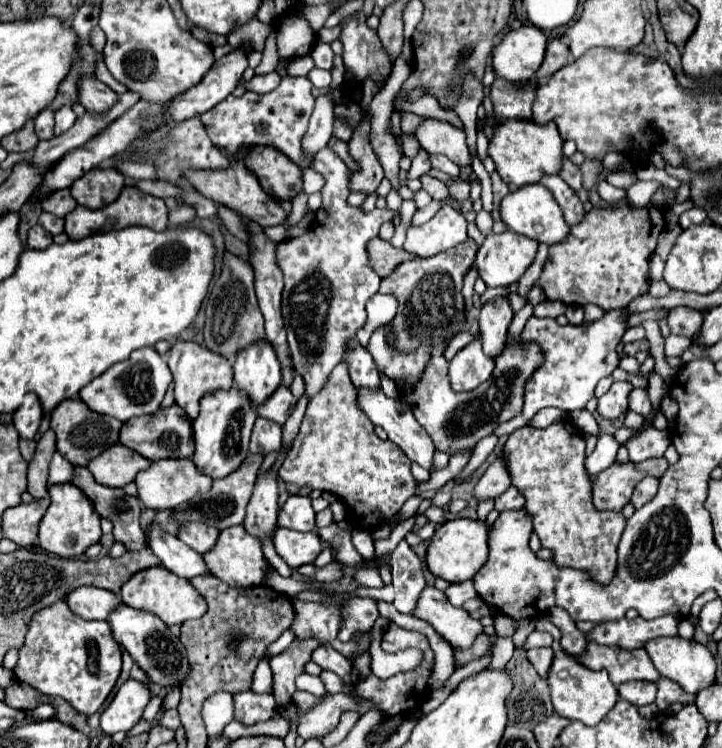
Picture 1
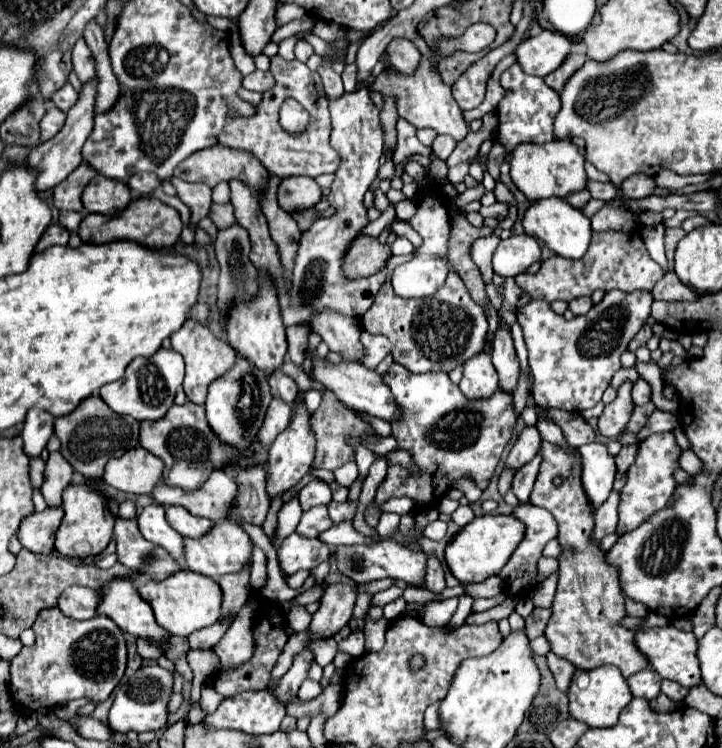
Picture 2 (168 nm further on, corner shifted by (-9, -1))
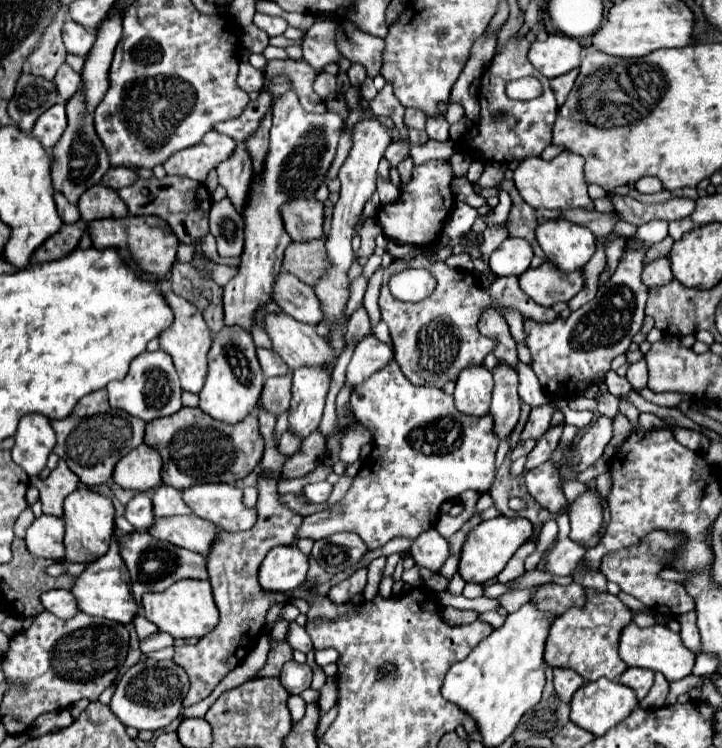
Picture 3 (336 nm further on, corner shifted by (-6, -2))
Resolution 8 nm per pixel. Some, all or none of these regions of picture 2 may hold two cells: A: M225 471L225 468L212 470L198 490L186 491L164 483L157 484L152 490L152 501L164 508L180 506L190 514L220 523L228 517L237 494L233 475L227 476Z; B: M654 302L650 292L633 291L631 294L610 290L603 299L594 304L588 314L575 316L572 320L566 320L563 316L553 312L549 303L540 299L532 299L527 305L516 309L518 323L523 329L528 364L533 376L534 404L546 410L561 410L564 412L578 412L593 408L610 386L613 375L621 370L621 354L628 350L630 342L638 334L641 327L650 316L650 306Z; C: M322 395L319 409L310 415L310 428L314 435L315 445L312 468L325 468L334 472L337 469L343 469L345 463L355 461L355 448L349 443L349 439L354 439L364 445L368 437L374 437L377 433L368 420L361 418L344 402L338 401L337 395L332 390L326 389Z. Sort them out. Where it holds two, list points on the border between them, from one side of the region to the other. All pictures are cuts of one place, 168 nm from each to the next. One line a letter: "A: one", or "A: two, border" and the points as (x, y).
A: one
B: one
C: one

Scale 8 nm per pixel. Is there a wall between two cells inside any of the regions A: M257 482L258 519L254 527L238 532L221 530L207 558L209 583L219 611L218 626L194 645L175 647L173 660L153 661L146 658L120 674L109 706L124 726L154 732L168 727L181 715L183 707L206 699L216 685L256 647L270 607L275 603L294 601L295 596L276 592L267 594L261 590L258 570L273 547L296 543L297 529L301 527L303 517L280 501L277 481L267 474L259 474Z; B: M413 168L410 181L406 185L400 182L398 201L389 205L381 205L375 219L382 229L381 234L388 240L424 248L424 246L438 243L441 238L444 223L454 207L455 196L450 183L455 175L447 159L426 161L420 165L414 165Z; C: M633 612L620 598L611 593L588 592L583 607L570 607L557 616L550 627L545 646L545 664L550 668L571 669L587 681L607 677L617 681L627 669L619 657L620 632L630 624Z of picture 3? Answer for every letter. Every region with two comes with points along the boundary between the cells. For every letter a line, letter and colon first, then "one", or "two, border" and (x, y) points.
A: two, border (172, 660), (185, 671), (189, 681), (189, 689), (182, 699), (183, 706)
B: one
C: one

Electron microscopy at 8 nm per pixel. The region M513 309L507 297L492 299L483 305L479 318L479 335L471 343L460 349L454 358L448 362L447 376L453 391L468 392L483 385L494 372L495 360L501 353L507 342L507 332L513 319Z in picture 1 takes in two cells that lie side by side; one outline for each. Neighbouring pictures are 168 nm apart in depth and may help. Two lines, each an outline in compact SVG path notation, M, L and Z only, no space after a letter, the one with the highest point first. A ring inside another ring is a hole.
M507 297L492 299L483 305L479 318L479 335L483 353L496 360L507 342L507 332L513 319L513 309Z
M477 337L448 362L447 376L450 387L457 392L473 391L492 376L494 367L495 360L483 353L483 345Z

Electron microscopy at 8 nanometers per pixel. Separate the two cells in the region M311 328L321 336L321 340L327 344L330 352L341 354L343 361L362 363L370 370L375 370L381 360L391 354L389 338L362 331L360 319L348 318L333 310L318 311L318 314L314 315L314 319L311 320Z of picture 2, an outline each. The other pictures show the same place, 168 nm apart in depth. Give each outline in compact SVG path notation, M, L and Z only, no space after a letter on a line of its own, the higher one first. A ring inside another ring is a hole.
M333 310L318 311L311 320L311 328L321 336L330 352L341 354L343 361L362 363L366 353L360 341L360 319L348 318Z
M362 331L360 341L362 349L366 353L365 358L362 359L362 364L370 370L375 370L381 360L388 354L391 354L390 340L386 336L369 334L369 332Z

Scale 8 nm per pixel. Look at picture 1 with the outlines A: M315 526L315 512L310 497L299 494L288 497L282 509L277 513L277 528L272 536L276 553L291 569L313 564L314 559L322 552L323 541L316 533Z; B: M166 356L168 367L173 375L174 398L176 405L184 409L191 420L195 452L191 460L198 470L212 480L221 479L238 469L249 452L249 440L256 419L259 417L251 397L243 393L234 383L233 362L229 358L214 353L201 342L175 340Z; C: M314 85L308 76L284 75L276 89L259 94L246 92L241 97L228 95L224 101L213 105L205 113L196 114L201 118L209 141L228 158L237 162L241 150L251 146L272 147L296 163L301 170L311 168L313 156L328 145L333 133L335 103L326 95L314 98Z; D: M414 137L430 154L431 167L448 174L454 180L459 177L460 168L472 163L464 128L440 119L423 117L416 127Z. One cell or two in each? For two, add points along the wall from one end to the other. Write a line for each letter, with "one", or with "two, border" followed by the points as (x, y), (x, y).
A: two, border (277, 526), (301, 531), (315, 529)
B: two, border (233, 382), (227, 388), (217, 388), (206, 392), (199, 399), (198, 412), (191, 420)
C: two, border (315, 98), (313, 109), (308, 119), (308, 126), (301, 141), (302, 147), (312, 156)
D: two, border (430, 154), (443, 154), (459, 168)

